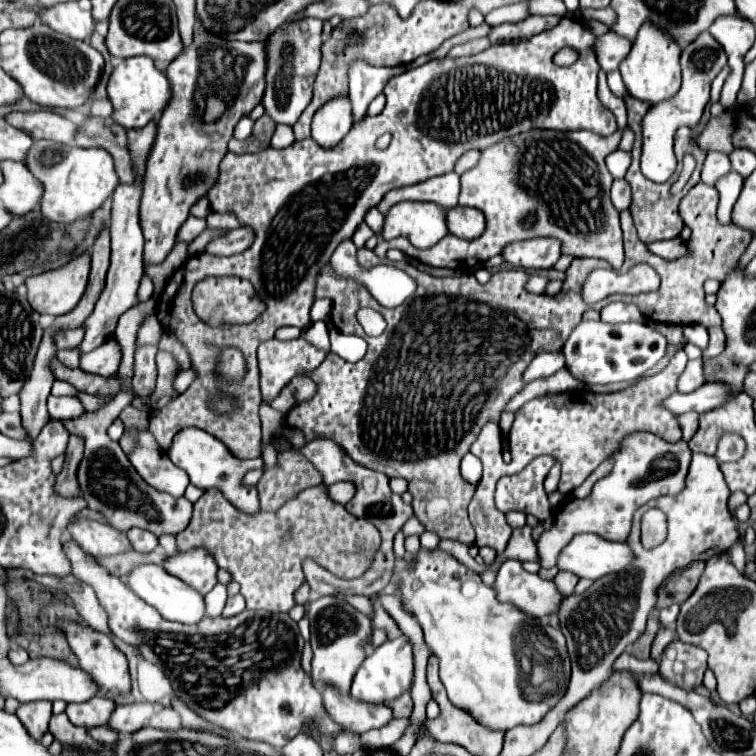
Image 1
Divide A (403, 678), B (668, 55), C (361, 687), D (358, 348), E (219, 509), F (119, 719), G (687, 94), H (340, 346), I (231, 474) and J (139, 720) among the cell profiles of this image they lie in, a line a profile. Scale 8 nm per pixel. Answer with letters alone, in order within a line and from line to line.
A C
B
D H
E
F J
G
I

